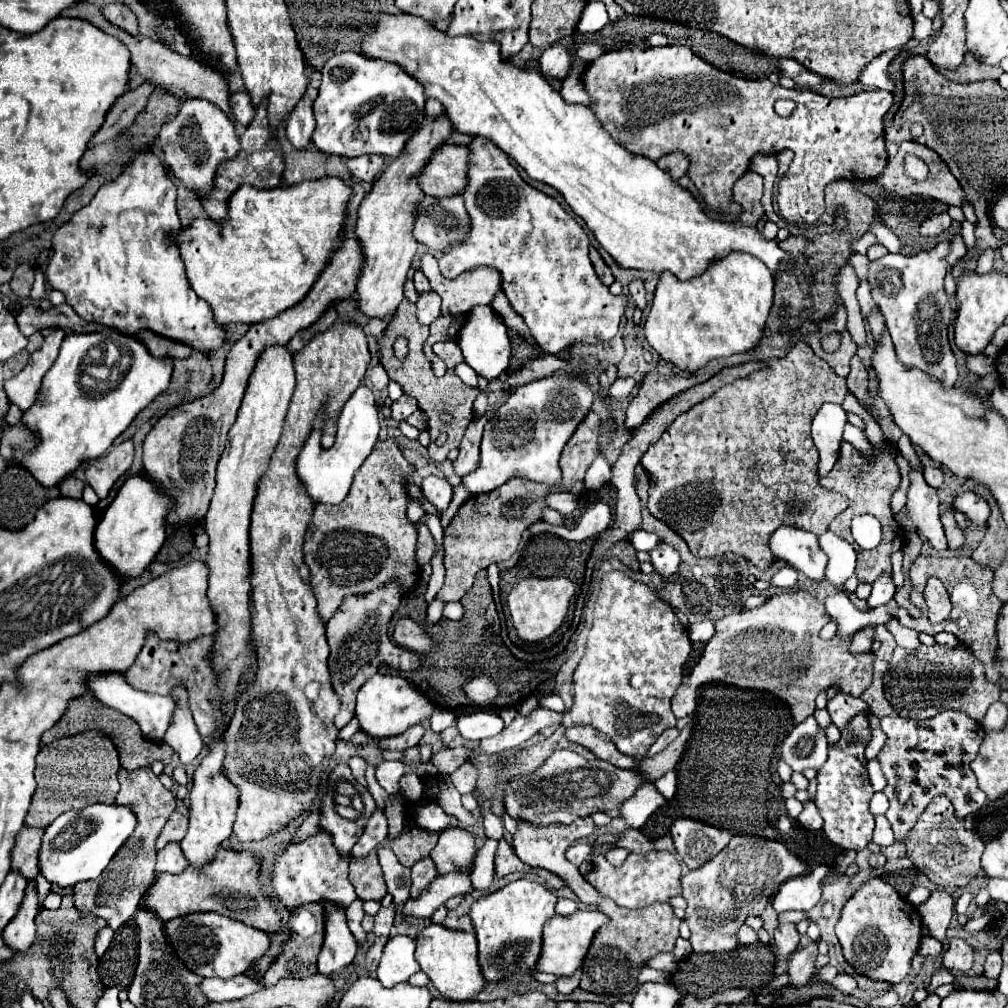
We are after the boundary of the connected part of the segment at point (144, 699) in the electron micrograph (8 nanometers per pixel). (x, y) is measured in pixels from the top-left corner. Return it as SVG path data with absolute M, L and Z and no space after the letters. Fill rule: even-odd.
M105 673L105 675L97 675L89 681L89 691L105 705L129 715L133 721L137 721L137 725L141 727L141 733L145 733L145 739L153 739L157 743L163 741L165 737L165 731L171 723L171 717L173 717L173 707L175 703L169 699L169 697L159 697L159 695L153 695L153 693L143 693L143 691L137 691L133 689L123 673Z

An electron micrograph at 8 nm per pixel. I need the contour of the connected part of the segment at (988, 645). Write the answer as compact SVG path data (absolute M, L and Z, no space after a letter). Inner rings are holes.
M919 555L911 569L909 569L909 579L911 579L911 603L915 607L921 609L919 617L911 617L905 609L897 609L901 625L915 629L917 633L927 633L927 635L937 635L941 631L953 633L965 647L969 647L975 657L985 665L987 675L991 681L997 681L1001 675L995 671L993 661L995 661L995 651L997 651L997 635L995 635L995 623L999 617L999 599L993 595L991 591L991 581L993 581L993 569L991 567L983 567L977 561L969 559L969 557L951 557L951 559L939 559L939 557L929 557L929 555ZM929 577L937 577L953 603L953 611L951 617L939 625L931 625L927 619L927 607L923 601L923 587L927 583Z

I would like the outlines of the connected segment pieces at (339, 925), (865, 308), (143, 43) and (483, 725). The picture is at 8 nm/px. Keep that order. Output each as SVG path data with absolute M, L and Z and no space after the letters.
M325 905L323 907L325 915L325 941L319 953L319 973L323 975L333 975L341 969L345 969L357 953L357 941L351 935L347 927L347 919L343 909L335 905Z
M861 281L861 283L859 283L857 299L859 299L859 305L861 305L861 315L863 315L863 319L869 319L871 311L877 309L877 303L875 303L873 297L871 297L871 289L869 289L869 283L867 283L867 281Z
M75 3L73 7L65 9L61 15L85 19L85 21L89 21L91 25L99 27L103 33L113 35L115 39L119 39L119 41L131 51L131 65L135 67L135 71L137 71L145 81L151 81L153 85L163 85L163 87L167 87L173 95L177 95L177 97L181 97L181 99L187 99L187 97L189 97L189 99L191 99L191 97L195 97L195 99L207 99L207 101L215 103L231 121L235 121L235 119L233 119L233 113L231 113L231 107L229 107L229 95L231 95L231 93L229 93L227 81L223 79L223 75L221 75L217 69L199 63L195 57L183 57L183 55L179 55L179 53L173 53L171 49L167 49L163 43L159 43L159 41L155 41L155 39L149 39L149 37L143 37L143 39L131 37L131 35L125 33L123 29L113 27L113 25L101 15L101 11L99 11L95 5L91 5L91 3Z
M477 711L469 715L455 715L455 723L459 729L459 735L469 741L481 741L485 737L493 737L503 731L503 721L499 715Z

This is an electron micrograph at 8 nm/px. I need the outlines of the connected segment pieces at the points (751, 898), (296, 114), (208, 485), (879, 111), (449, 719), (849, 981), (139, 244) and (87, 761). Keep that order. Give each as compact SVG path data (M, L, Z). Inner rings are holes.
M733 835L729 845L725 847L725 851L717 853L717 857L709 859L705 865L687 871L681 877L681 887L683 887L683 897L687 901L687 909L685 909L685 923L691 929L691 945L695 953L721 953L721 951L733 951L737 949L739 941L737 941L737 931L739 927L745 923L747 917L757 917L759 915L759 907L763 909L773 895L777 893L775 889L799 875L805 875L807 865L793 855L784 844L773 841L773 839L761 839L755 835ZM705 911L711 913L711 917L705 917Z
M307 85L305 95L295 105L293 113L287 119L287 139L295 149L305 149L311 145L311 135L315 129L313 117L313 99L317 97L317 89Z
M345 239L343 245L333 253L327 269L321 273L321 277L301 303L269 321L253 323L249 331L231 347L225 359L223 381L215 391L197 401L167 411L149 431L143 443L145 475L159 487L163 495L169 495L169 499L173 499L173 511L169 511L167 519L169 527L187 527L205 521L215 489L215 469L221 459L221 451L227 443L227 431L235 421L237 409L241 405L249 377L255 369L261 351L275 345L287 345L287 341L297 331L311 327L327 311L331 303L339 303L351 297L355 293L355 283L359 277L357 271L361 271L361 259L363 257L359 241Z
M667 45L667 47L649 47L649 49L621 49L603 53L599 59L589 63L583 73L583 83L587 93L593 97L595 105L591 107L605 131L621 143L627 151L639 153L657 161L665 153L683 151L689 155L689 177L697 185L699 193L705 197L705 203L713 209L719 209L729 215L739 215L741 207L731 201L733 183L749 170L751 159L757 153L777 153L781 149L791 149L794 153L789 170L780 179L777 202L779 213L791 223L817 223L823 215L823 191L825 185L837 179L875 179L887 165L885 137L883 137L883 117L893 105L893 95L887 91L869 91L857 93L845 99L827 99L819 93L783 89L773 85L769 79L741 79L731 73L725 73L695 53L689 47ZM793 99L797 103L791 117L779 117L773 109L775 101Z
M435 709L429 727L431 727L435 733L441 733L441 731L445 731L451 723L453 723L453 713L451 713L451 711L447 711L447 709Z
M839 973L839 975L833 979L831 985L833 985L835 989L839 989L841 993L845 993L845 995L849 995L853 989L857 989L855 979L853 979L851 975L847 975L847 973Z
M139 151L139 153L135 153L135 155L133 155L133 161L131 161L129 165L125 165L123 173L121 173L113 183L103 185L103 187L97 191L97 195L91 199L91 203L89 203L87 207L83 207L81 211L77 211L77 213L73 215L73 219L69 219L69 221L55 233L55 237L53 237L53 251L55 251L55 253L53 253L53 257L51 257L49 265L47 265L45 277L47 277L47 283L49 283L53 289L63 291L67 305L71 305L73 311L75 311L81 319L85 319L85 321L95 321L95 323L111 325L111 327L117 327L117 329L123 331L123 333L125 333L125 331L127 331L127 333L137 333L137 331L141 331L141 329L149 329L149 331L153 331L153 333L157 333L157 335L161 335L161 337L167 337L167 339L185 343L185 345L193 347L195 351L201 351L201 353L209 355L209 353L217 351L219 347L223 347L225 341L229 339L229 335L227 335L227 331L225 331L219 323L215 323L211 307L209 307L203 299L199 299L199 297L195 295L195 291L193 291L193 287L189 285L189 279L187 279L187 275L185 275L185 265L183 265L183 261L181 261L179 247L177 247L177 243L173 241L173 237L181 231L181 221L179 221L177 209L175 209L175 197L177 197L177 187L171 183L171 179L169 179L165 167L161 165L159 157L157 157L155 153L151 153L151 151Z
M85 731L75 737L53 741L37 755L37 791L33 795L25 825L47 827L61 813L81 809L91 803L115 803L119 791L119 755L111 739L99 731Z

